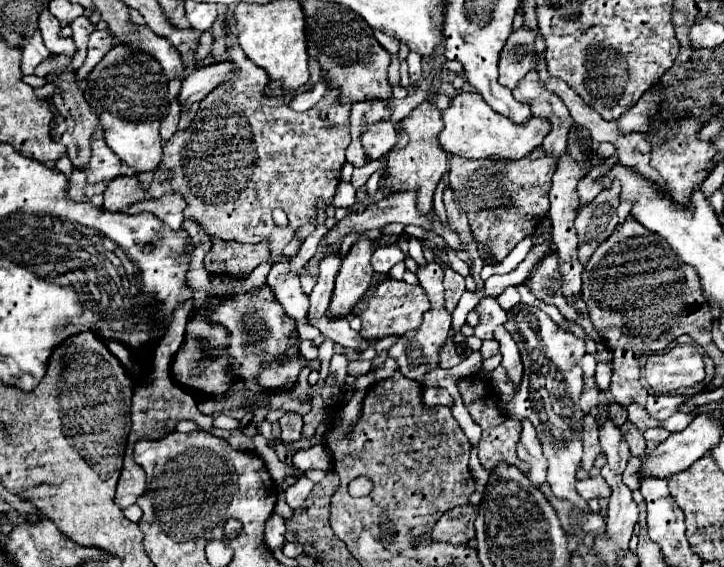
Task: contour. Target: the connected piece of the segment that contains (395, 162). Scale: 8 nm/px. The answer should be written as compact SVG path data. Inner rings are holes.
M430 101L420 103L408 117L404 117L398 127L408 135L408 145L404 149L394 149L386 155L388 177L386 183L392 185L392 191L416 191L418 193L418 211L432 213L432 195L440 177L448 171L448 153L436 145L436 133L444 129L440 121L440 111Z

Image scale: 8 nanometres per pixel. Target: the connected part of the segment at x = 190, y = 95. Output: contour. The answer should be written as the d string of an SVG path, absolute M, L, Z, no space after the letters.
M228 61L196 67L190 77L182 79L182 91L178 97L180 105L188 107L196 101L202 101L212 89L224 85L224 81L230 81L234 75L236 75L236 67Z

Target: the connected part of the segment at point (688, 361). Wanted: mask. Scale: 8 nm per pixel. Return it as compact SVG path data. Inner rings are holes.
M676 345L668 353L650 355L644 367L644 377L658 393L674 393L682 387L702 383L704 361L694 345Z

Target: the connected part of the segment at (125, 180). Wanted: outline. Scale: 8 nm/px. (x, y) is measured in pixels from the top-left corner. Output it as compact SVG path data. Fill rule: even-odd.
M120 175L108 183L108 189L104 193L104 209L128 211L128 207L138 199L144 199L140 179L134 175Z

